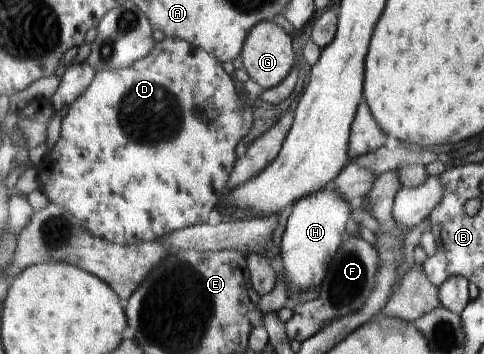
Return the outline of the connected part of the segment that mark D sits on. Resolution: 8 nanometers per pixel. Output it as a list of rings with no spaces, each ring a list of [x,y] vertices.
[[[165,36],[162,41],[155,42],[155,47],[149,55],[135,61],[133,65],[125,69],[103,69],[103,71],[95,72],[85,93],[81,97],[77,97],[77,101],[71,103],[67,115],[62,118],[59,140],[53,145],[51,151],[45,153],[37,167],[38,189],[47,195],[50,203],[73,213],[73,217],[77,221],[81,221],[81,225],[85,229],[89,229],[95,237],[119,245],[157,241],[173,231],[207,222],[209,213],[216,208],[225,187],[227,187],[227,179],[235,167],[237,161],[235,148],[241,140],[245,140],[253,125],[253,119],[250,104],[245,105],[241,102],[233,79],[223,70],[221,62],[217,61],[216,57],[183,39]]]

